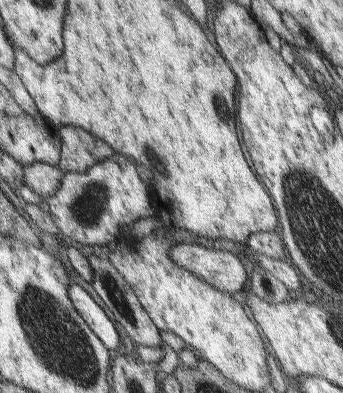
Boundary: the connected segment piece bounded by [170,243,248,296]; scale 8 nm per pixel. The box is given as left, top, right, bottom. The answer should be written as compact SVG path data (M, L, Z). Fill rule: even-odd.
M191 243L173 245L171 257L174 264L192 272L224 294L234 294L246 290L247 269L237 254L228 250L215 250Z

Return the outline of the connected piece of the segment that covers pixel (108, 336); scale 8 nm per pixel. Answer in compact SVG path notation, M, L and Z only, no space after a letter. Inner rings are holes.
M78 284L71 286L71 301L75 308L80 311L80 316L87 320L96 336L103 340L103 343L115 353L120 346L120 334L116 332L114 324L106 316L106 312L96 304L96 300Z

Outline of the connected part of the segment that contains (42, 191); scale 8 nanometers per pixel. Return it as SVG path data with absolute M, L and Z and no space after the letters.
M39 162L24 166L24 174L24 184L44 199L58 190L60 180L64 178L64 172L59 167Z

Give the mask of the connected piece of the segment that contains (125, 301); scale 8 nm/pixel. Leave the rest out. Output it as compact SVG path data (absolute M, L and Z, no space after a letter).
M96 254L88 256L87 259L90 262L90 266L92 266L92 272L94 272L92 274L92 287L96 290L98 296L102 298L104 306L108 307L108 310L114 314L116 320L122 324L122 328L128 332L130 338L136 344L155 348L160 347L162 340L160 331L152 322L152 318L148 316L148 312L140 305L138 296L136 296L133 288L124 280L115 266L108 259L101 258Z

